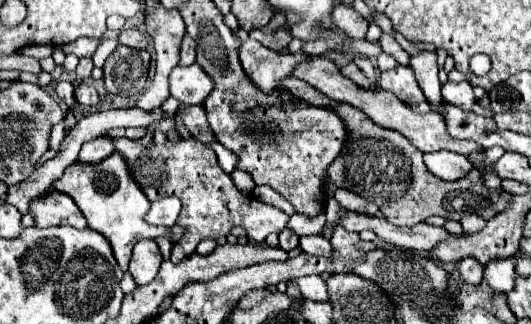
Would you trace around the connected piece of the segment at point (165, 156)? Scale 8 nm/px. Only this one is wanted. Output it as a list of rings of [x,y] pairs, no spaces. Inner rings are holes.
[[[115,138],[115,150],[125,156],[135,182],[151,202],[165,196],[177,196],[181,200],[183,208],[177,224],[181,224],[185,232],[171,248],[171,262],[181,262],[185,256],[193,254],[203,238],[217,240],[219,236],[227,236],[235,226],[243,226],[251,240],[263,242],[269,234],[283,232],[289,222],[289,216],[279,208],[253,196],[243,196],[243,192],[235,188],[231,176],[221,170],[215,152],[195,138],[165,142],[163,146],[153,144],[151,148],[143,148],[137,140]]]

